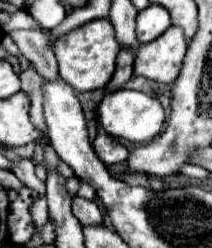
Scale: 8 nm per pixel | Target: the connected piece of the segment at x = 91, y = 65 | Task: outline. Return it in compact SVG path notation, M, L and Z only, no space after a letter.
M107 19L89 21L87 25L77 27L75 31L69 31L67 35L61 35L53 41L53 51L59 63L59 75L75 91L103 89L111 81L111 75L115 73L115 59L119 49L121 47L115 39L115 31Z

